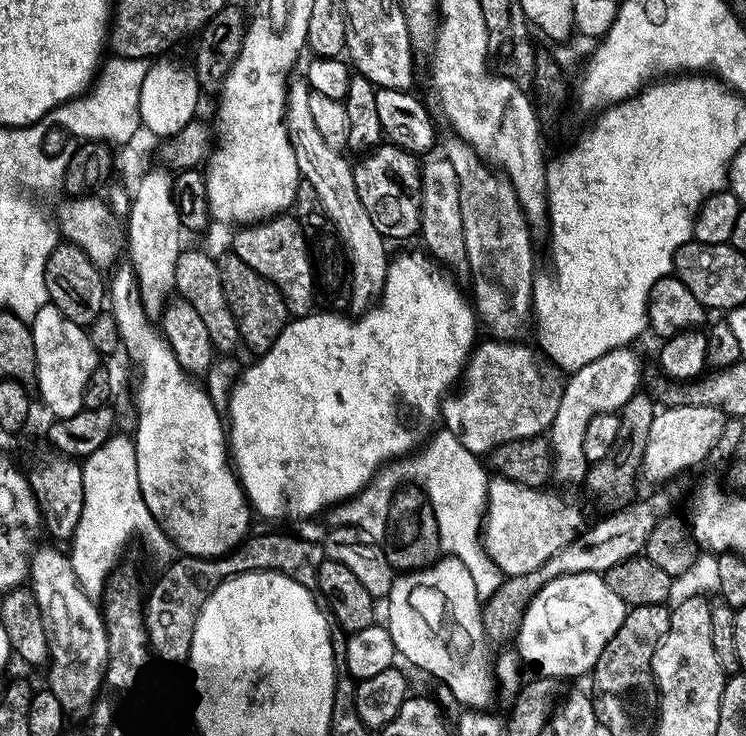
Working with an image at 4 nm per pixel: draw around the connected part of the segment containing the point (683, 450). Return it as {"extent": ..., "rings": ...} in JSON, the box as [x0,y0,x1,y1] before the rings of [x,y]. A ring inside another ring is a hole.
{"extent":[642,406,724,486],"rings":[[[678,406],[657,411],[650,424],[650,438],[646,442],[646,454],[642,480],[652,486],[660,486],[663,480],[700,464],[708,455],[716,452],[716,444],[722,438],[724,412],[714,406]]]}

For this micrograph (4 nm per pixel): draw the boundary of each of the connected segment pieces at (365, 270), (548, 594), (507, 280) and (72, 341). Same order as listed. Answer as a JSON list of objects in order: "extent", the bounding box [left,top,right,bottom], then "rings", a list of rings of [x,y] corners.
[{"extent":[286,79,390,310],"rings":[[[293,79],[288,85],[286,105],[288,137],[294,146],[294,156],[298,158],[298,170],[303,183],[307,187],[308,184],[312,187],[323,215],[330,221],[334,232],[340,235],[340,240],[348,251],[346,263],[350,269],[351,303],[357,304],[360,310],[364,310],[379,297],[380,291],[384,289],[390,252],[384,249],[386,238],[378,234],[374,222],[370,222],[370,217],[366,215],[362,202],[358,202],[358,190],[354,190],[353,165],[350,160],[348,164],[347,155],[335,152],[330,146],[326,146],[326,142],[322,139],[322,133],[319,132],[318,125],[310,115],[309,91],[303,79]]]},{"extent":[514,573,629,678],"rings":[[[570,573],[556,577],[553,581],[546,582],[525,606],[520,627],[514,635],[515,651],[520,653],[520,659],[525,665],[533,664],[541,677],[566,678],[566,676],[580,676],[583,672],[584,675],[591,673],[602,650],[606,650],[606,642],[610,642],[610,638],[618,634],[618,626],[622,626],[628,609],[629,605],[624,604],[622,598],[614,594],[614,590],[610,590],[601,573]]]},{"extent":[442,136,534,341],"rings":[[[450,136],[443,148],[442,154],[454,167],[458,176],[458,204],[461,207],[463,240],[466,242],[467,267],[474,276],[474,310],[481,325],[489,331],[488,334],[496,340],[513,341],[524,324],[525,318],[531,315],[534,273],[534,248],[530,236],[531,227],[524,217],[517,194],[506,176],[494,173],[489,165],[480,159],[477,152],[463,139]]]},{"extent":[30,302,98,419],"rings":[[[51,302],[42,305],[38,314],[30,321],[34,338],[34,358],[36,359],[36,378],[34,387],[40,391],[44,404],[55,419],[70,418],[84,407],[82,394],[90,374],[98,366],[98,353],[90,342],[87,331],[81,325],[70,322]]]}]

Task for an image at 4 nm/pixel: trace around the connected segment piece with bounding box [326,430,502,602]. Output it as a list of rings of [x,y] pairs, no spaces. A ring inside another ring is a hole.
[[[440,430],[429,439],[428,443],[423,445],[422,450],[417,451],[413,456],[401,457],[394,461],[389,461],[383,468],[377,472],[374,479],[367,485],[363,491],[343,503],[335,505],[329,509],[326,519],[327,525],[333,528],[358,528],[370,534],[372,538],[378,541],[385,541],[389,534],[390,506],[396,498],[394,488],[400,484],[400,478],[404,482],[414,482],[422,486],[426,491],[426,499],[432,504],[432,509],[438,522],[438,534],[440,535],[440,547],[449,556],[456,556],[470,570],[470,578],[474,578],[474,590],[478,590],[481,601],[488,601],[490,597],[498,590],[502,581],[500,567],[495,564],[482,543],[482,521],[484,513],[488,506],[488,481],[489,473],[484,473],[484,468],[480,465],[481,457],[475,452],[466,450],[462,442],[453,432]]]

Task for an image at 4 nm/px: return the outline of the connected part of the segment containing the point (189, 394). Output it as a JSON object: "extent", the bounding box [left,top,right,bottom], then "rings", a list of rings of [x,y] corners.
{"extent":[106,267,254,556],"rings":[[[117,267],[106,284],[106,300],[118,328],[123,351],[140,363],[140,381],[136,384],[136,458],[138,485],[150,513],[165,534],[185,556],[223,556],[237,548],[249,535],[254,513],[240,481],[230,463],[226,447],[226,424],[221,409],[216,408],[201,386],[188,371],[178,366],[172,347],[155,327],[151,328],[136,286],[131,267]]]}

